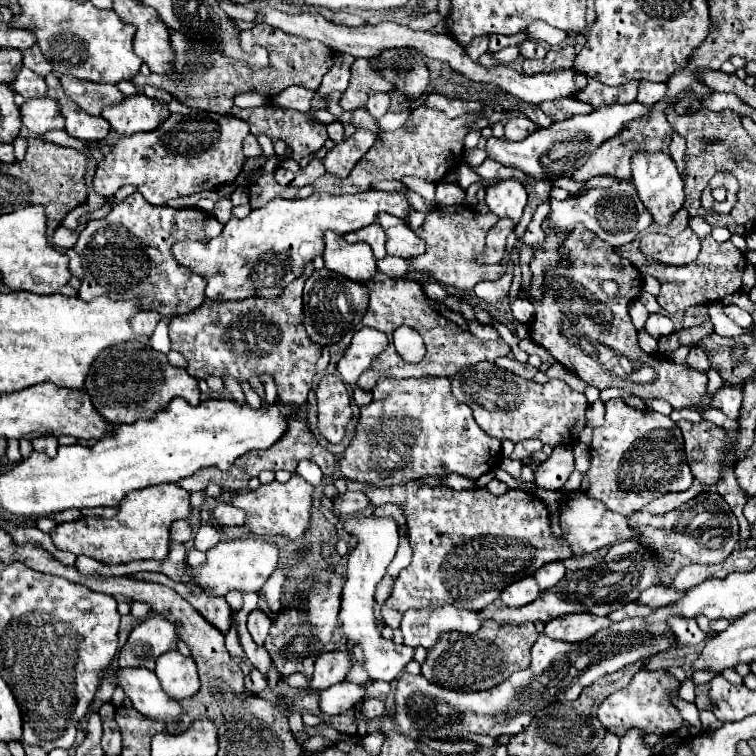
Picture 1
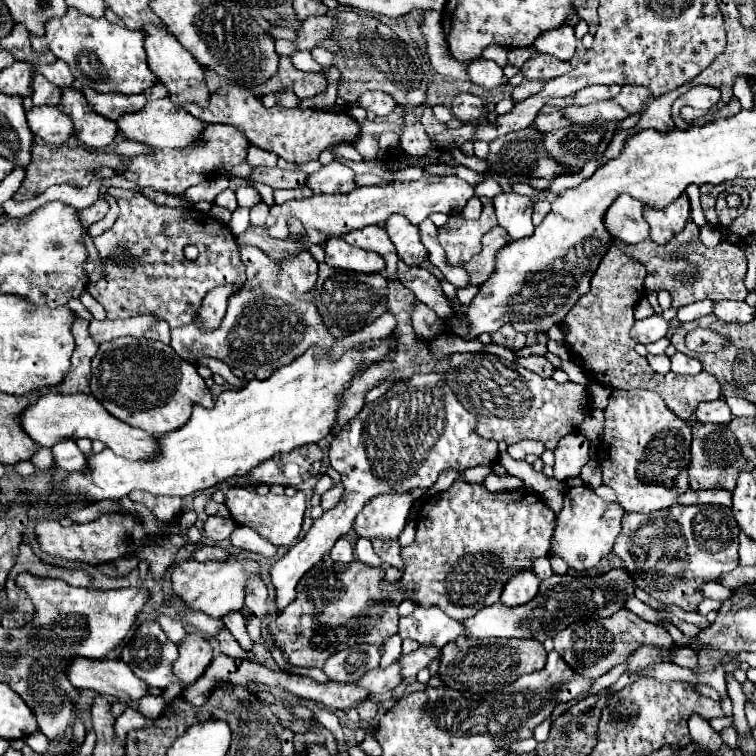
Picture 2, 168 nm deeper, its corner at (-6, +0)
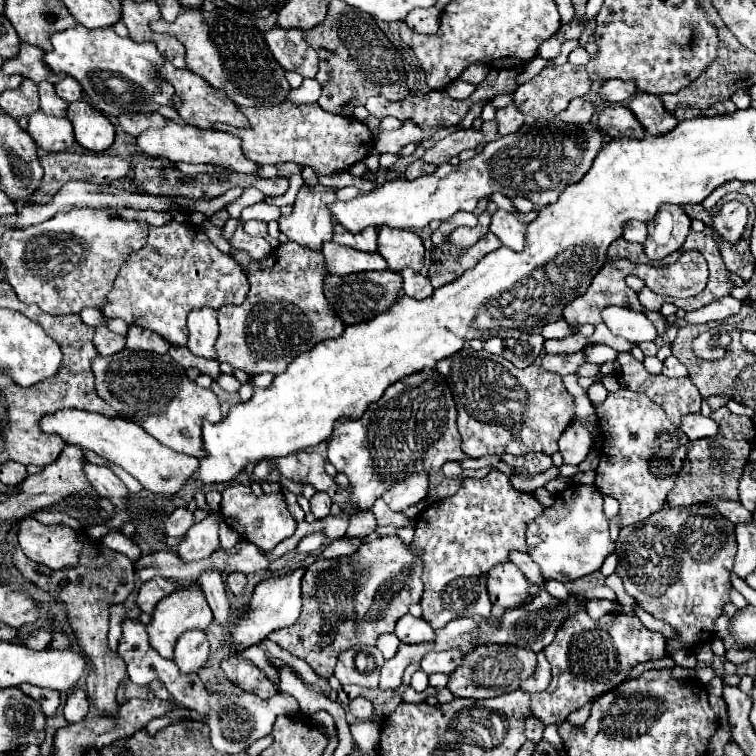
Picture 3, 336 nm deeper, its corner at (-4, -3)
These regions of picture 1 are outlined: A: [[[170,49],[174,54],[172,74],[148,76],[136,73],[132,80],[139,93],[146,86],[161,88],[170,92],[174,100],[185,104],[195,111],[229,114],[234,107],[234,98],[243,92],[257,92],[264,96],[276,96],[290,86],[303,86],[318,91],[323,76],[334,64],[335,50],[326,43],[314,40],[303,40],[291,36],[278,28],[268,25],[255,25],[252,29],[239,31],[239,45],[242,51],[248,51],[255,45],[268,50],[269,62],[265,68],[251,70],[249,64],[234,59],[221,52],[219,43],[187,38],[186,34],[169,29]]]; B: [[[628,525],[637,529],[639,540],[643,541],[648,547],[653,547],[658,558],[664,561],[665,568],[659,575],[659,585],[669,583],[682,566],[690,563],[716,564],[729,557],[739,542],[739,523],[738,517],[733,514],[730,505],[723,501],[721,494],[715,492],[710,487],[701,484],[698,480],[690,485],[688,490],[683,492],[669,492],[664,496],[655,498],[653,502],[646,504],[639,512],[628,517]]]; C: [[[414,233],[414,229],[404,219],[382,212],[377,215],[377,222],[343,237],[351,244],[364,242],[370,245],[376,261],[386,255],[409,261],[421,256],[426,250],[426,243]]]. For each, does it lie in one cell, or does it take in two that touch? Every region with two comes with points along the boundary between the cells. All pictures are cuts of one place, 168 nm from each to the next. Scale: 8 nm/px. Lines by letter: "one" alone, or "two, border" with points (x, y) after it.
A: one
B: two, border (710, 489), (698, 493), (675, 510), (664, 514), (638, 512)
C: two, border (377, 220), (386, 236), (384, 247), (387, 254)

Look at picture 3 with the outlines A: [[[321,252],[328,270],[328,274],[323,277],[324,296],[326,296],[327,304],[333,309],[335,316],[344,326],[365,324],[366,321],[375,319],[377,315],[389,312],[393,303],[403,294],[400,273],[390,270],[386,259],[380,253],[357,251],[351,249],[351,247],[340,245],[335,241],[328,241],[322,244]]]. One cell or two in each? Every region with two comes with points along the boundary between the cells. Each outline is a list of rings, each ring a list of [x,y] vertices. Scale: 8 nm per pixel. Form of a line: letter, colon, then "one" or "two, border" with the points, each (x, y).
A: two, border (387, 268), (347, 274), (328, 274)

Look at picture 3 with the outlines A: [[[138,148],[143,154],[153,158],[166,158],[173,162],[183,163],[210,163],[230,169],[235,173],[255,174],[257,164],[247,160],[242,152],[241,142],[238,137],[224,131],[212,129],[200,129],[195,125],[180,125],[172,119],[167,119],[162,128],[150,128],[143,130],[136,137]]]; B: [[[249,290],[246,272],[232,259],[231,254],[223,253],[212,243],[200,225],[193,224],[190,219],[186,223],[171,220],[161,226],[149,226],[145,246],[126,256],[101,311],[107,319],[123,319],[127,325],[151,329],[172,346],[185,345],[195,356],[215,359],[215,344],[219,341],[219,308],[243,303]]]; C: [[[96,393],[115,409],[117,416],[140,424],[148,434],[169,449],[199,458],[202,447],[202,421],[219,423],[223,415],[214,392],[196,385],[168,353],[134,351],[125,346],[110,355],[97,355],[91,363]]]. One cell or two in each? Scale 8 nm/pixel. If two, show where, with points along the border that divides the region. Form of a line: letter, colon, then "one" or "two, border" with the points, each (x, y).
A: one
B: two, border (218, 309), (205, 305), (194, 308), (187, 315), (186, 327), (188, 336), (186, 345)
C: one

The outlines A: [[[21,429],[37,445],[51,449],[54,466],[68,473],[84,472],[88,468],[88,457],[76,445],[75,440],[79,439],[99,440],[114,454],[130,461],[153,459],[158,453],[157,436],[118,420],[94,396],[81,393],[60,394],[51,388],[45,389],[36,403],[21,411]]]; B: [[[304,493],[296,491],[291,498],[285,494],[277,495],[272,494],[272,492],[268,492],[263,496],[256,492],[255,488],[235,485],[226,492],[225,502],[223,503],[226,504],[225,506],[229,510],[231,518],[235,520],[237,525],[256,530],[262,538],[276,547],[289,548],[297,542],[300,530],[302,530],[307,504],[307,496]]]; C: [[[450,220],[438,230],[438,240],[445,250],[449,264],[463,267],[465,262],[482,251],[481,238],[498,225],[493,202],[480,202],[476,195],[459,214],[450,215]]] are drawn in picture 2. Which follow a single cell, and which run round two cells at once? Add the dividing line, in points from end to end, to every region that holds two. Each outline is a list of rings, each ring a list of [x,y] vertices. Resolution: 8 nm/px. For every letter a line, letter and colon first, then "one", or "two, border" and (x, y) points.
A: two, border (74, 441), (71, 438), (63, 439), (57, 442), (51, 449)
B: one
C: two, border (483, 205), (479, 216), (472, 220), (458, 214)

